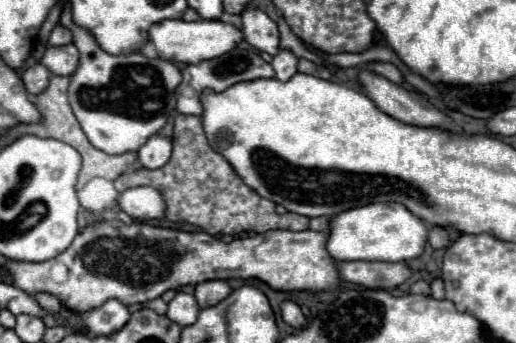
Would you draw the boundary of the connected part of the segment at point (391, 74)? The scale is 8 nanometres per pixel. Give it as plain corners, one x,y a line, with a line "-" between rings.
378,61
378,63
374,63
372,71
374,71
376,75
386,77
386,79
392,81
392,83
402,83
402,73
400,73
398,67
392,65
392,63
380,63
380,61

